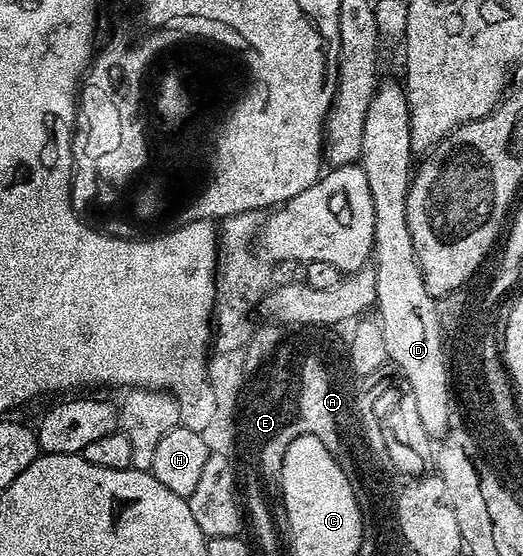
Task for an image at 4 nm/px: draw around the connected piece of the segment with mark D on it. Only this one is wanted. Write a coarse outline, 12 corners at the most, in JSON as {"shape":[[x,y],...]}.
{"shape":[[381,81],[359,165],[374,200],[375,309],[414,396],[445,394],[438,302],[406,220],[408,101]]}

